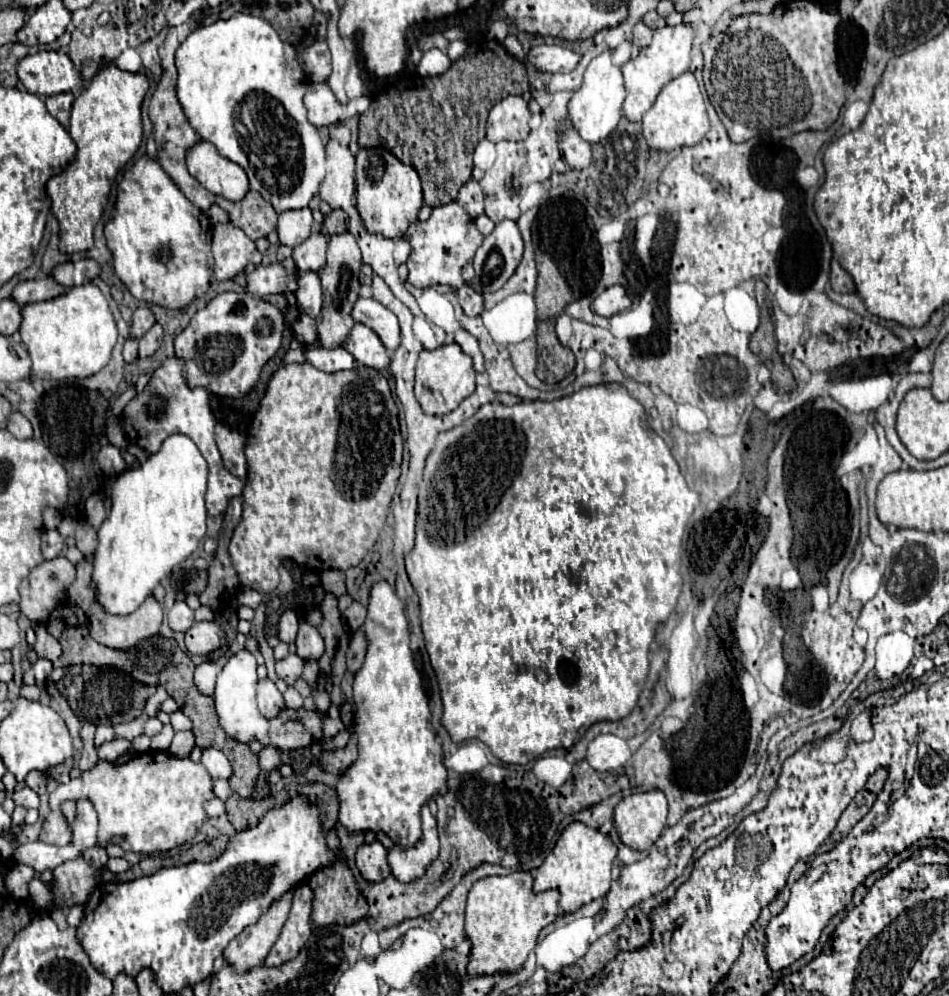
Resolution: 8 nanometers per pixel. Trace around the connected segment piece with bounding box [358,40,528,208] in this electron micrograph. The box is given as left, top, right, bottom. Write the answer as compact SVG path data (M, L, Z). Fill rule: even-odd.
M486 40L480 44L472 44L460 60L452 62L448 72L434 76L434 78L414 76L408 82L402 82L402 84L390 88L384 96L376 96L372 100L370 108L360 116L358 144L360 144L360 148L386 146L400 161L415 168L421 183L426 184L424 204L428 204L430 208L438 208L438 206L454 202L460 188L472 178L472 152L474 152L476 144L480 142L480 138L484 138L484 126L486 126L490 108L496 102L500 102L502 98L506 98L510 94L522 94L526 90L528 90L528 74L526 74L524 64L520 60L512 58L500 42ZM486 58L488 58L488 68L478 72L480 60L486 62Z

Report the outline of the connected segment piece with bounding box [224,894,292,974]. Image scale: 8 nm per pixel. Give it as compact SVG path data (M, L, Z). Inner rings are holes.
M286 894L286 898L270 906L270 910L262 914L262 918L254 926L248 926L242 934L238 934L238 938L234 938L226 946L224 960L238 974L244 974L264 964L264 958L274 946L284 922L288 920L290 904L292 904L292 894Z

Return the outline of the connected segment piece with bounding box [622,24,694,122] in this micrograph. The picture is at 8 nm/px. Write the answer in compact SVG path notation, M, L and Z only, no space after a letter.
M680 24L680 26L664 26L654 32L652 44L642 48L640 54L626 62L622 66L624 74L624 86L626 86L626 100L624 100L624 118L630 122L642 122L644 112L652 108L656 102L656 96L660 90L680 74L684 74L690 68L690 48L692 48L692 38L694 32L690 26Z

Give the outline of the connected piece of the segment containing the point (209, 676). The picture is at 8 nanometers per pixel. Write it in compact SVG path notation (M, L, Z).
M202 664L196 668L196 674L194 674L194 684L196 688L206 694L206 696L212 696L214 694L214 684L216 684L216 676L220 672L220 666L216 664Z

